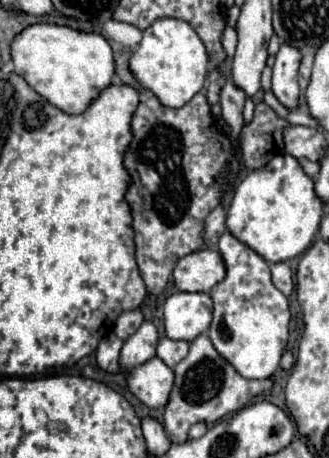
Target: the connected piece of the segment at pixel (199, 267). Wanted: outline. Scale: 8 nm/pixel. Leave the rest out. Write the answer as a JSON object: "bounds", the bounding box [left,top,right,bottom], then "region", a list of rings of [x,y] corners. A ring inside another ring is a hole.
{"bounds":[173,248,225,292],"region":[[[203,248],[197,252],[191,252],[189,256],[181,258],[173,270],[173,280],[177,290],[183,292],[211,292],[215,284],[219,284],[225,278],[225,264],[221,264],[221,252]]]}

